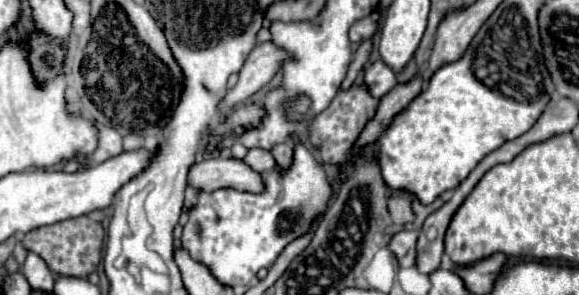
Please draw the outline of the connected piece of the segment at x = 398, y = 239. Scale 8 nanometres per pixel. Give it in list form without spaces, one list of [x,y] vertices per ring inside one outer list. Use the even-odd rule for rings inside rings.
[[[400,231],[392,237],[388,247],[398,257],[400,267],[416,265],[416,241],[418,241],[418,231]]]

